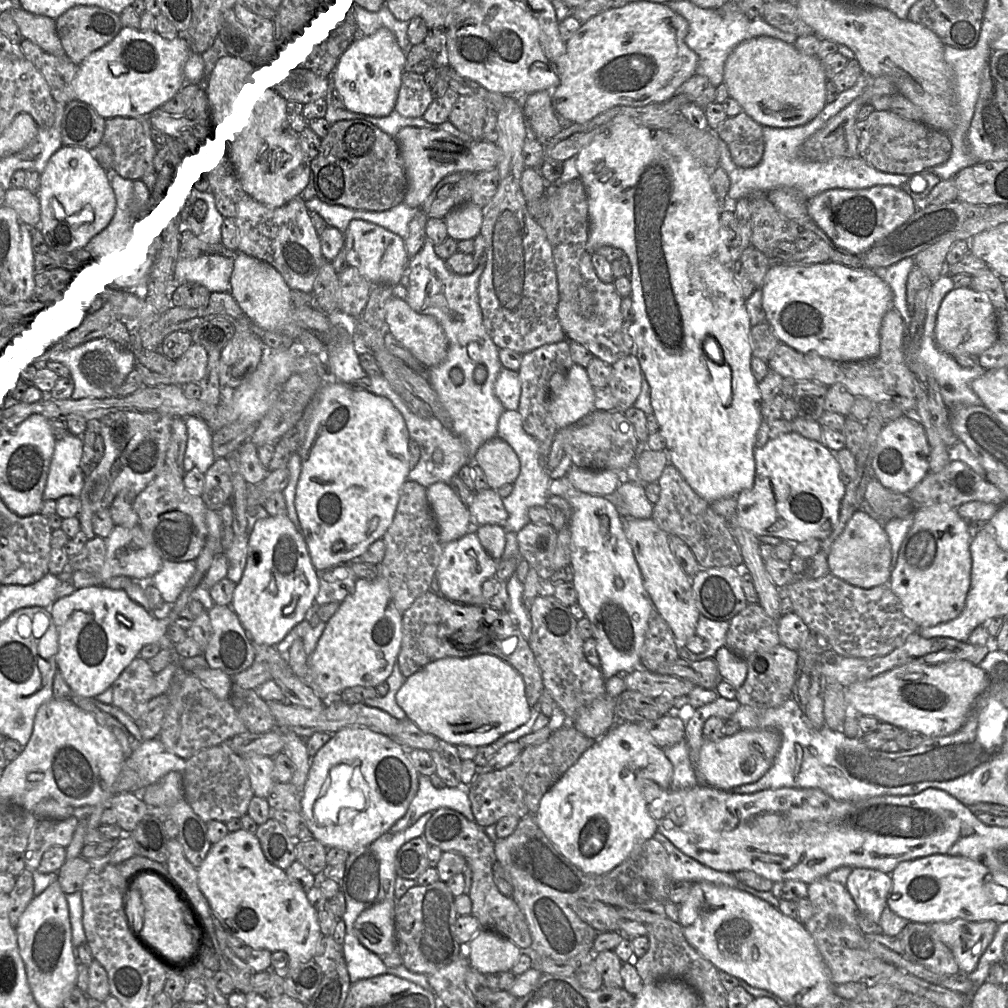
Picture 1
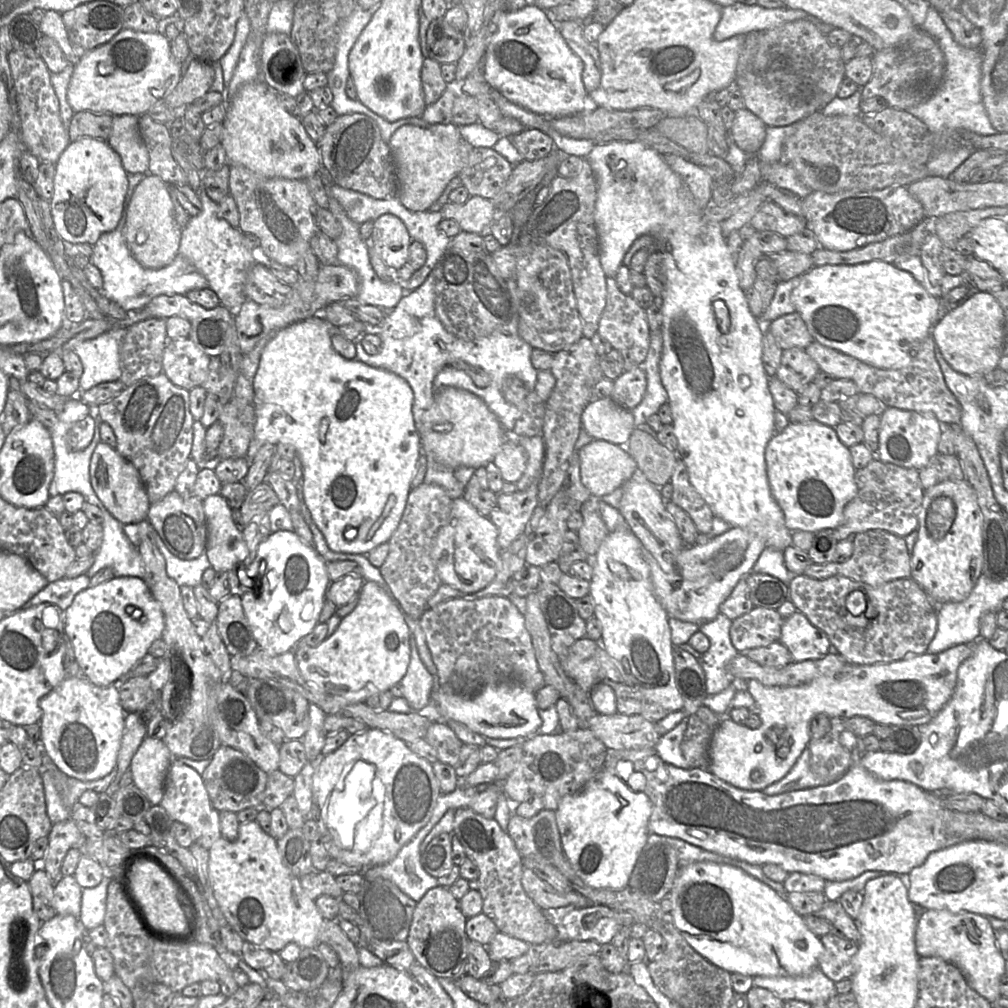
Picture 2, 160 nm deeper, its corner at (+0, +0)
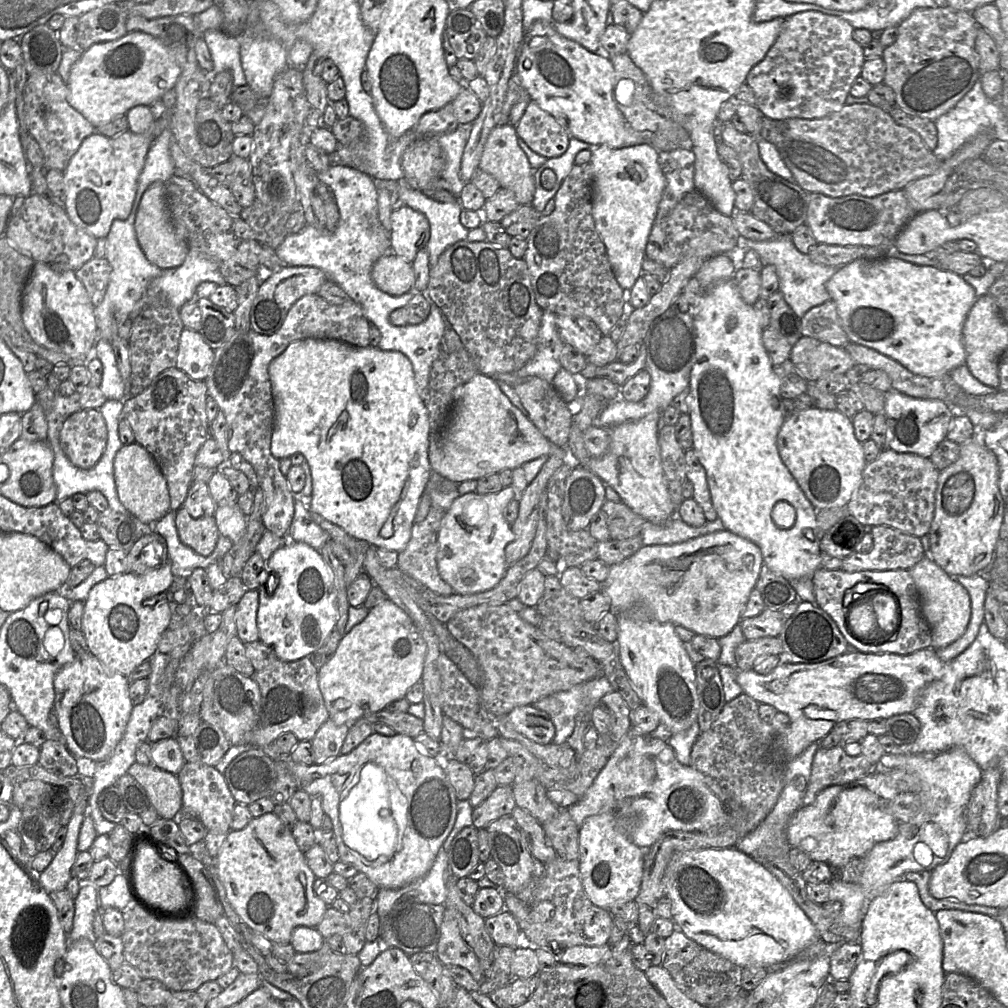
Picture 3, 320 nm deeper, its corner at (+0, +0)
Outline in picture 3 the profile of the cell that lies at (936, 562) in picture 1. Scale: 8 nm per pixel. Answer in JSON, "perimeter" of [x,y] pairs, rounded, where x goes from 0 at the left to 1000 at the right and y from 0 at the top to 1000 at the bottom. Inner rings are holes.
{"perimeter":[[[963,437],[952,441],[951,454],[932,469],[927,513],[921,529],[923,544],[919,552],[944,572],[965,571],[984,558],[996,515],[996,496],[991,485],[991,474],[992,465],[986,448]]]}

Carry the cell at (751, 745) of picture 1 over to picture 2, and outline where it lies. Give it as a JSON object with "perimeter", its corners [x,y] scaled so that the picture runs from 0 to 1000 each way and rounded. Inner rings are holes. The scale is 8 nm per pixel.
{"perimeter":[[[967,638],[950,639],[930,649],[918,647],[883,658],[843,659],[827,670],[815,671],[794,681],[760,681],[749,674],[743,674],[741,686],[750,697],[755,718],[751,722],[743,722],[718,711],[705,732],[702,764],[729,781],[756,785],[776,773],[802,741],[805,734],[804,715],[813,707],[819,708],[822,712],[834,713],[858,710],[868,717],[882,720],[913,720],[921,717],[944,691],[951,661],[963,651]]]}

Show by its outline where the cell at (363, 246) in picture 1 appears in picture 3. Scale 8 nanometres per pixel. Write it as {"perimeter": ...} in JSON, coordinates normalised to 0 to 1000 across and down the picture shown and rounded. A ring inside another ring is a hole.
{"perimeter":[[[406,204],[391,207],[387,213],[388,250],[409,261],[413,252],[423,247],[427,223],[423,214]]]}

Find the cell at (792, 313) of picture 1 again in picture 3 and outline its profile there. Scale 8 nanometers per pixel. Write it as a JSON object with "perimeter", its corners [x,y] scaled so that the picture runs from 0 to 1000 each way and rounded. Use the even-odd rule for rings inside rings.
{"perimeter":[[[879,254],[850,257],[832,265],[820,280],[819,286],[823,297],[830,304],[835,325],[843,340],[871,348],[913,373],[939,373],[945,366],[957,361],[954,326],[969,293],[955,274],[935,266],[910,263]]]}

